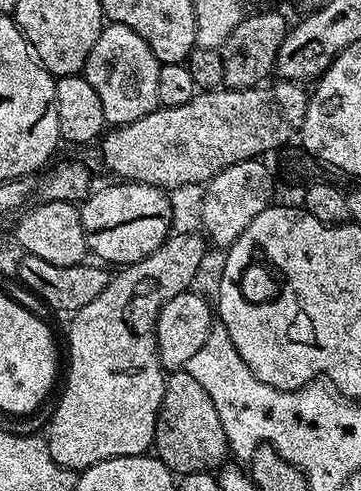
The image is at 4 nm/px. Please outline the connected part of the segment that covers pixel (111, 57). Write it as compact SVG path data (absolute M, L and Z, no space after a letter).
M105 24L104 30L98 35L98 43L90 47L82 75L98 94L98 100L102 102L102 115L109 126L129 125L158 108L160 66L154 51L150 51L146 39L142 39L138 31L130 31L130 27L125 25Z

